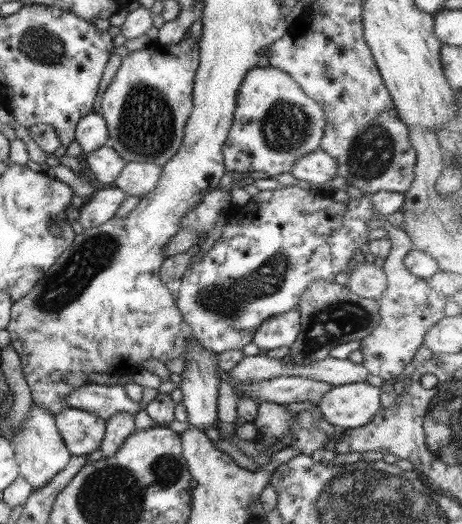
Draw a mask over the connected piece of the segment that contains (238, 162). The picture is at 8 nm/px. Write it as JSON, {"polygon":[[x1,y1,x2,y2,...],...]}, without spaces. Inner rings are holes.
{"polygon":[[270,66,249,69,241,80,235,104,233,119,221,146,227,172,262,172,275,180,279,174,290,173,298,157,306,156,320,144,325,114,279,69]]}

